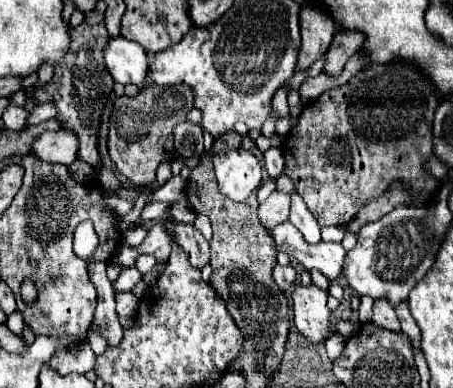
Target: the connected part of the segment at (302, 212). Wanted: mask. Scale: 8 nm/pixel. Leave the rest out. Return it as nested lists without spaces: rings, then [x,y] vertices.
[[[291,193],[291,217],[289,217],[289,221],[293,221],[297,225],[297,229],[303,233],[307,243],[315,245],[321,241],[321,227],[317,225],[313,213],[307,209],[307,205],[299,197],[299,193]]]

